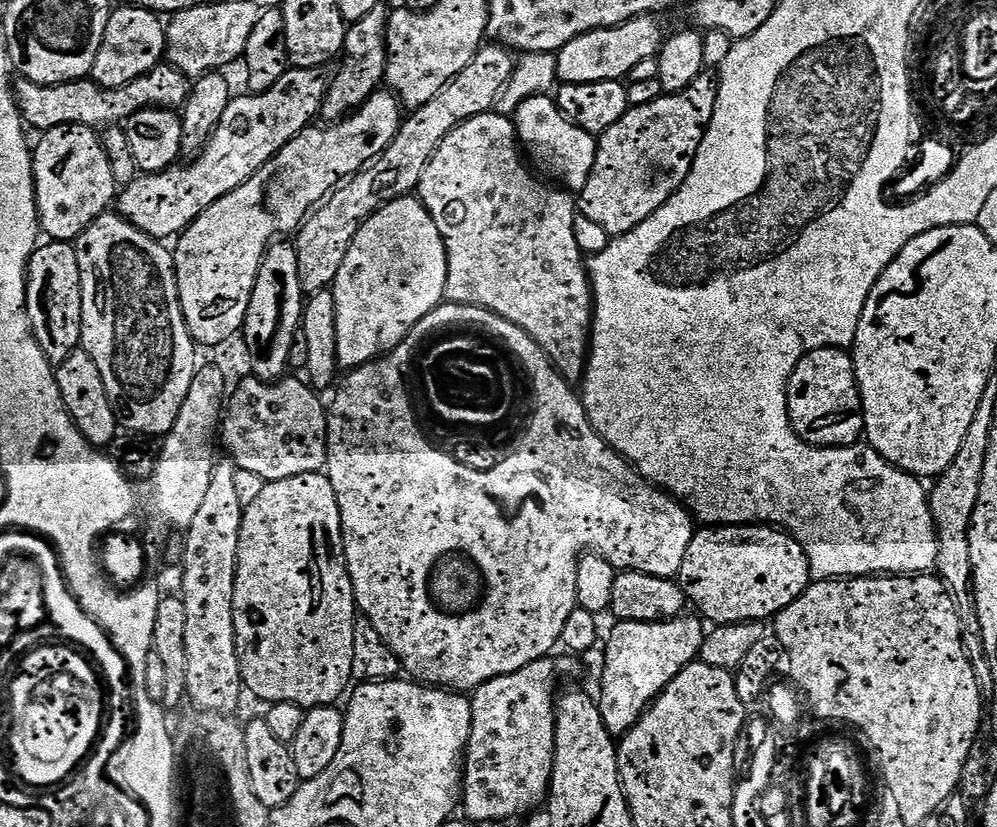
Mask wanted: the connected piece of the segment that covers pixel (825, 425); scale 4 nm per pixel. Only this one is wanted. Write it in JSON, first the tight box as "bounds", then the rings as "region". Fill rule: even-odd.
{"bounds":[788,348,862,448],"region":[[[819,348],[807,352],[788,379],[788,417],[792,429],[808,444],[822,448],[842,448],[857,443],[862,436],[862,405],[860,387],[856,385],[856,372],[852,369],[852,357],[842,348]]]}

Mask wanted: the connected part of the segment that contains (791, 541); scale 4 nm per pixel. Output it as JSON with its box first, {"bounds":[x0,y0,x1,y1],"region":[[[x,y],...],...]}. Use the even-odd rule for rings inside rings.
{"bounds":[678,526,808,625],"region":[[[704,526],[693,531],[690,546],[686,546],[678,583],[687,596],[687,603],[696,607],[695,611],[705,621],[713,620],[713,625],[768,622],[807,590],[808,556],[795,538],[776,526]]]}

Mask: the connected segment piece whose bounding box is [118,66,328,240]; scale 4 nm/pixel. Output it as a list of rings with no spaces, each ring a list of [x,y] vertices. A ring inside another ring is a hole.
[[[299,66],[291,67],[287,69],[287,71],[280,77],[276,82],[272,85],[272,87],[261,93],[249,93],[248,96],[238,96],[235,95],[231,97],[229,103],[226,108],[224,108],[224,112],[222,116],[217,121],[214,130],[208,134],[205,142],[201,145],[202,150],[199,152],[198,156],[194,160],[194,164],[174,164],[167,168],[164,171],[159,173],[143,173],[138,176],[138,178],[134,179],[125,189],[124,187],[121,189],[121,192],[118,196],[118,204],[120,202],[120,208],[118,208],[119,213],[124,216],[125,219],[129,219],[132,221],[132,224],[135,225],[136,228],[139,228],[141,232],[146,233],[148,236],[155,240],[163,240],[162,238],[168,238],[172,236],[172,238],[177,237],[180,233],[184,232],[205,209],[213,204],[214,201],[220,199],[224,195],[228,194],[230,191],[235,190],[235,188],[242,185],[242,183],[249,180],[252,175],[257,173],[267,161],[273,159],[275,155],[282,149],[288,141],[294,139],[297,135],[303,131],[305,127],[307,127],[313,120],[311,120],[312,116],[316,116],[319,113],[319,108],[323,103],[324,93],[327,92],[327,81],[326,76],[324,80],[324,76],[322,74],[323,69],[321,67],[315,68],[302,68]]]

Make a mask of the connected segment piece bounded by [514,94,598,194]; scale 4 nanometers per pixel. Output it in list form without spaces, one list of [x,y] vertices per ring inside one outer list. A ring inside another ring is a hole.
[[[528,94],[516,108],[514,127],[521,145],[528,147],[528,152],[548,172],[553,172],[559,183],[569,193],[578,194],[586,186],[596,161],[597,137],[572,124],[562,114],[555,99],[548,94]]]

